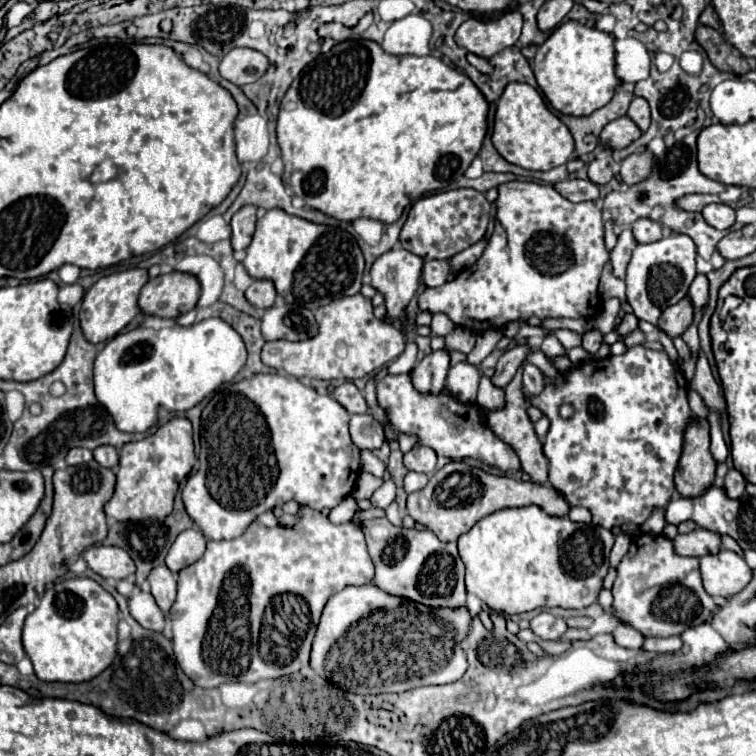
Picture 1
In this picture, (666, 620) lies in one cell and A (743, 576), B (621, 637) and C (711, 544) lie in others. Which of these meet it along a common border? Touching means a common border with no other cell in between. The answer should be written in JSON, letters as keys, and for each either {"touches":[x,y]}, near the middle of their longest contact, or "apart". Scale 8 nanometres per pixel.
{"A":{"touches":[701,579]},"B":{"touches":[634,628]},"C":{"touches":[681,555]}}

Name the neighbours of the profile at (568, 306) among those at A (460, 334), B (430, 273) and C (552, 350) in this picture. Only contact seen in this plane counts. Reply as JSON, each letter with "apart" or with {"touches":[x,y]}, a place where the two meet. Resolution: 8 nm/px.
{"A":{"touches":[466,329]},"B":{"touches":[437,286]},"C":"apart"}

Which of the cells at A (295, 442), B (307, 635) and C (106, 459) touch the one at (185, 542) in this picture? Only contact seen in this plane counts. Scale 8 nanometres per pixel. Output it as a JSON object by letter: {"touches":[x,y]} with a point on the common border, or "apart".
{"A":{"touches":[202,531]},"B":{"touches":[197,559]},"C":"apart"}

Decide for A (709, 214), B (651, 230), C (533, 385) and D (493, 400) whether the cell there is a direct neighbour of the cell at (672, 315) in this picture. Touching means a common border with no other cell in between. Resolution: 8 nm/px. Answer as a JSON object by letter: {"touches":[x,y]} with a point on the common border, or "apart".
{"A":"apart","B":"apart","C":"apart","D":"apart"}

